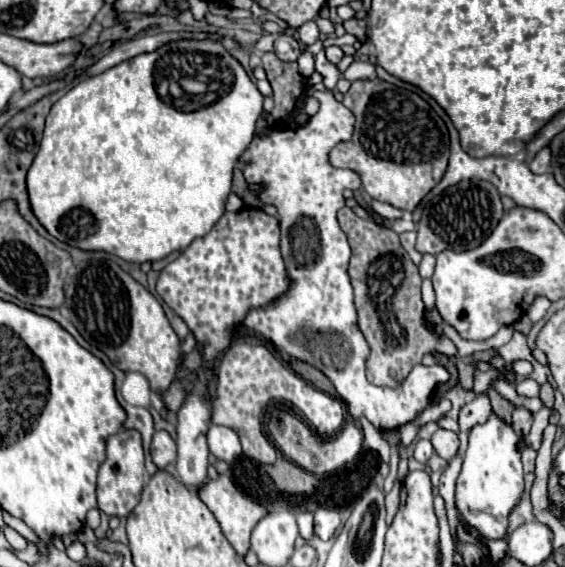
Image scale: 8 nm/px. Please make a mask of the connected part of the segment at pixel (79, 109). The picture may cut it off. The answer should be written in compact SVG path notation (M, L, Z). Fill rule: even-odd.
M213 38L173 40L149 54L139 54L101 74L83 78L81 82L77 82L77 86L67 90L51 106L39 152L27 172L31 208L39 218L39 222L49 230L49 234L53 234L61 242L67 242L83 250L103 250L127 262L139 262L139 264L147 260L151 262L161 260L175 250L185 250L195 238L205 236L215 226L215 222L223 216L225 200L231 194L231 178L233 178L235 164L239 162L239 156L249 148L249 142L253 140L257 118L261 116L261 106L263 106L263 96L247 76L245 68L225 50L225 46L219 40ZM187 82L191 82L191 92L185 88Z

